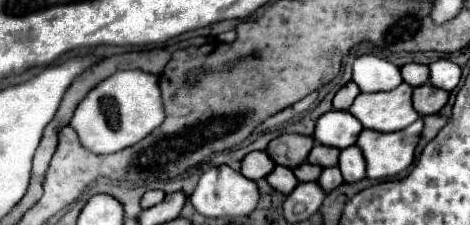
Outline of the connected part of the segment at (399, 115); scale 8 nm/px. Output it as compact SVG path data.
M404 82L388 92L360 94L348 112L352 112L364 128L378 132L396 132L420 118L412 106L412 86Z

